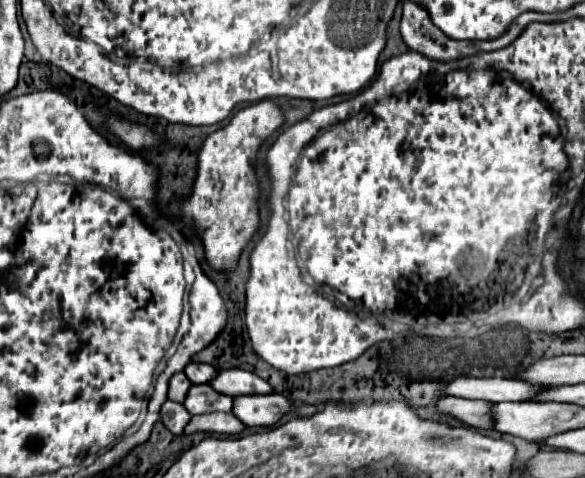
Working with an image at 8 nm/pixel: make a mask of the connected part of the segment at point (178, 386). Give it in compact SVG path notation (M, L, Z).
M183 372L173 374L171 380L169 380L169 392L167 392L169 400L173 400L173 402L183 402L189 386L191 386L191 382L185 378Z

